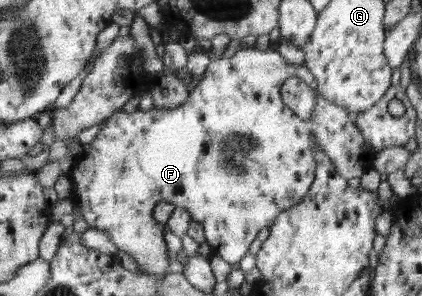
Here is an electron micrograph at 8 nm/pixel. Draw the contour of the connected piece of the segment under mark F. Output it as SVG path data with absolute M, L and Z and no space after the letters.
M240 46L238 51L231 58L217 58L208 66L207 72L200 82L191 90L188 102L184 103L176 110L166 110L160 108L152 108L149 111L136 111L135 113L126 113L123 109L111 115L103 124L102 129L97 133L94 142L89 144L87 152L79 157L76 165L72 167L69 178L72 183L72 196L77 200L81 213L85 221L92 228L106 231L110 234L112 242L118 246L120 250L128 253L137 263L138 270L144 273L157 273L158 275L167 275L171 270L170 261L168 261L168 245L164 241L164 226L158 223L154 217L154 210L160 202L173 203L174 205L186 208L190 215L198 223L205 227L206 242L212 245L214 255L219 255L230 264L240 263L244 256L250 251L250 245L256 241L258 233L264 227L274 225L276 218L286 210L298 205L307 193L313 187L313 183L317 177L317 157L315 149L319 147L337 167L337 172L346 179L354 179L354 177L362 177L362 173L366 173L368 169L373 168L376 151L367 142L362 135L360 128L357 126L357 114L348 112L345 108L336 106L326 100L322 93L318 91L318 115L314 115L311 119L302 119L300 116L286 106L282 96L282 86L288 78L308 77L310 85L318 85L318 80L314 77L313 72L305 64L294 65L288 63L288 59L284 55L280 55L271 49L262 51L262 49L248 48Z

